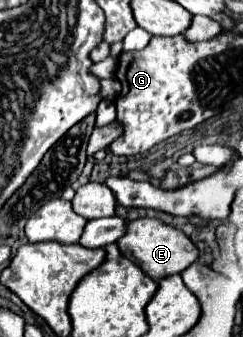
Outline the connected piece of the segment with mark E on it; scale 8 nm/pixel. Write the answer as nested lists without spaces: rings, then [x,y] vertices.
[[[141,217],[141,219],[131,221],[127,225],[125,235],[117,241],[117,245],[119,245],[121,253],[125,257],[129,257],[133,263],[137,263],[143,269],[143,273],[149,275],[153,281],[185,271],[199,257],[197,247],[183,231],[179,231],[171,225],[165,225],[159,219],[151,219],[151,217]]]

